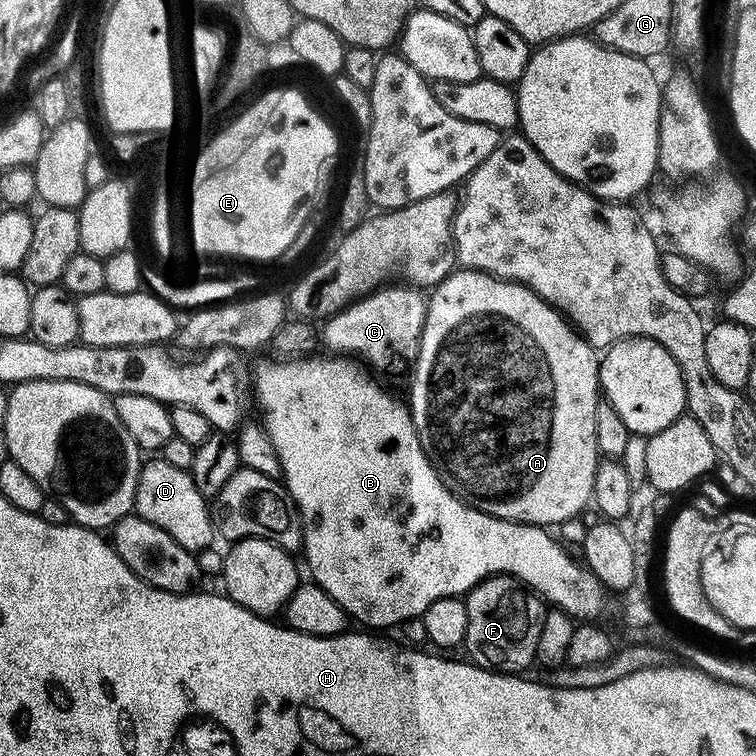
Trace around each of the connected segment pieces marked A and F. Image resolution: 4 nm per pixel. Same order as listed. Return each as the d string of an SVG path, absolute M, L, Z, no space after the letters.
M467 270L453 271L441 284L431 289L430 295L427 297L428 313L424 319L424 329L420 335L420 350L414 357L414 367L411 369L412 376L412 400L410 399L410 411L412 421L416 427L416 433L420 439L420 444L424 448L425 454L428 455L429 462L434 466L434 470L440 473L440 479L444 485L450 489L455 496L463 498L463 500L472 505L472 507L482 510L488 516L494 518L502 518L503 520L513 520L519 524L539 524L541 526L553 526L552 524L560 524L563 520L572 520L584 507L589 507L592 499L592 487L594 486L594 474L598 463L598 453L596 451L596 439L594 438L594 410L596 409L596 401L601 399L600 390L600 361L597 349L591 348L587 340L564 319L561 313L557 312L551 304L542 299L538 294L534 294L527 288L525 284L516 284L513 280L499 280L497 276L488 276L485 272L469 272Z
M487 576L481 584L475 584L464 600L468 621L464 644L468 648L467 659L479 668L501 674L524 674L528 667L533 667L538 650L538 634L542 634L542 622L546 611L545 601L535 592L524 587L512 576Z

